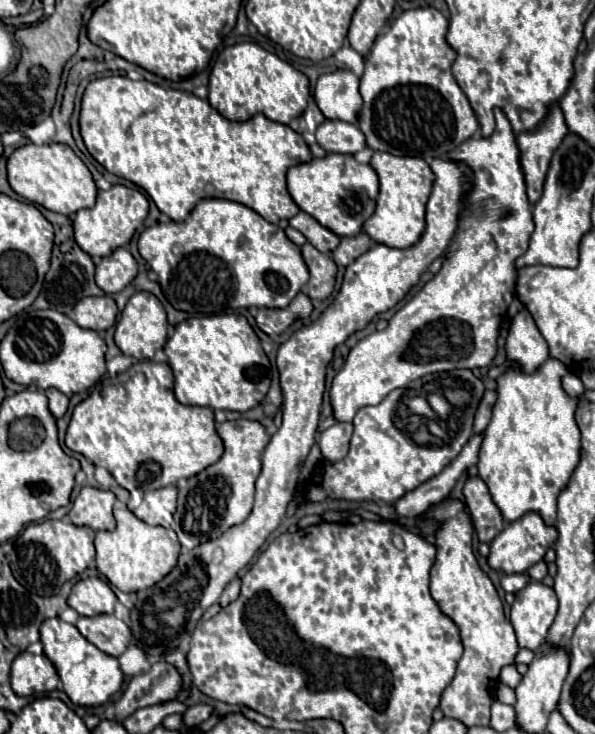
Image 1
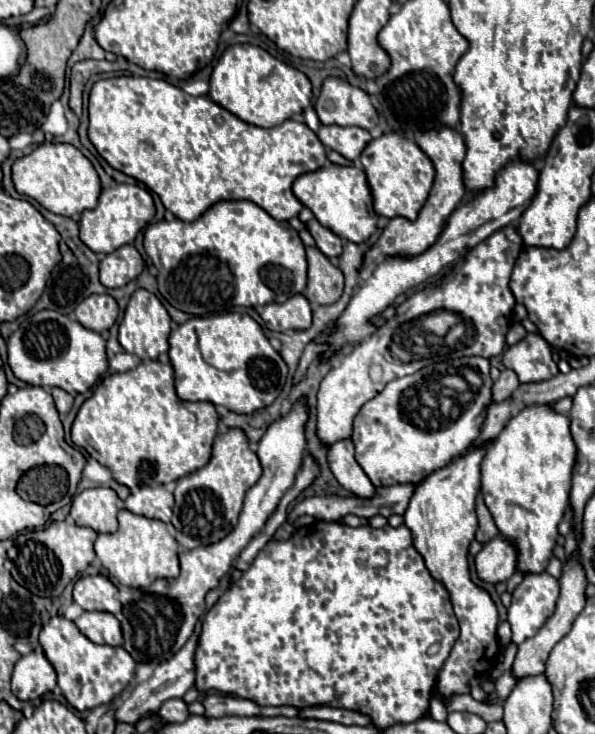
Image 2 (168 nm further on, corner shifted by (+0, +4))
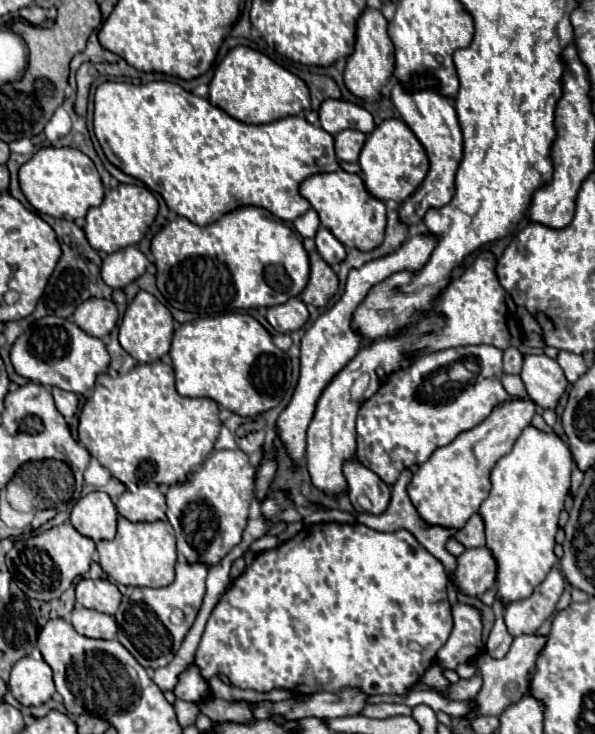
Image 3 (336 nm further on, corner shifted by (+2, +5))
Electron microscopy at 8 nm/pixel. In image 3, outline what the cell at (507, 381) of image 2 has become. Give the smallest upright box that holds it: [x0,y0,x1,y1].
[503,346,523,374]

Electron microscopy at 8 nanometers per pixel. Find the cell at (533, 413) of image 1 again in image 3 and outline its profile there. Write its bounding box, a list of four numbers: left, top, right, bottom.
[479,426,573,604]

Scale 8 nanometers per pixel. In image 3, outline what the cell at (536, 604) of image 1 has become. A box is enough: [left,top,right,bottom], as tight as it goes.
[505,566,565,636]

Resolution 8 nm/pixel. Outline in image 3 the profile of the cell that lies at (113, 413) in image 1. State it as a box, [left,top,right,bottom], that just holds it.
[79,362,221,488]

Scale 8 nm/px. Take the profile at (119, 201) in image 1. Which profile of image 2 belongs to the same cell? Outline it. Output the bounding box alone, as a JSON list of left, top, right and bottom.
[79,183,155,253]

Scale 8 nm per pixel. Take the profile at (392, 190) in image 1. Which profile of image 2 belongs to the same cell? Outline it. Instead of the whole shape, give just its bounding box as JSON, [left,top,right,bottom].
[361,133,435,219]

